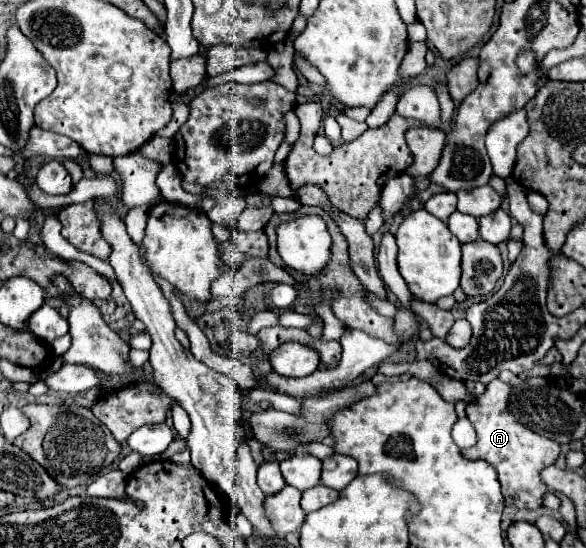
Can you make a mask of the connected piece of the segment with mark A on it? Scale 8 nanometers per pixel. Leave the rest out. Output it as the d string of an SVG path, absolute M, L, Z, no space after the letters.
M496 378L486 386L486 392L482 396L476 396L476 404L466 406L466 416L478 434L478 442L462 454L468 460L486 460L498 470L506 506L536 510L542 506L542 496L548 490L546 484L540 480L540 472L542 468L556 462L560 444L546 440L540 434L534 434L526 426L518 424L508 412L508 394L510 386Z

